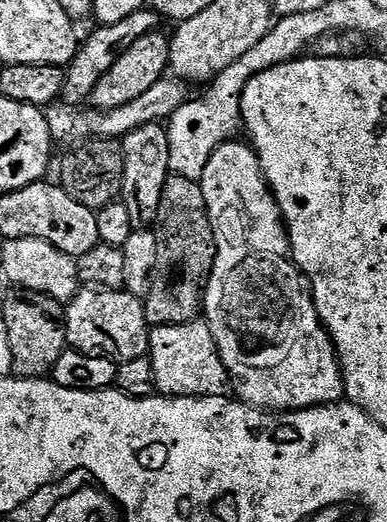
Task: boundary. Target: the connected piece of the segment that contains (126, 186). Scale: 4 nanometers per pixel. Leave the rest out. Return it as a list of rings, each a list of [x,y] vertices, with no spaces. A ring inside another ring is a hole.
[[[162,122],[141,125],[121,139],[123,148],[123,193],[121,202],[129,209],[129,221],[135,230],[150,231],[157,221],[157,209],[161,205],[161,189],[173,172],[169,161],[169,137]]]

